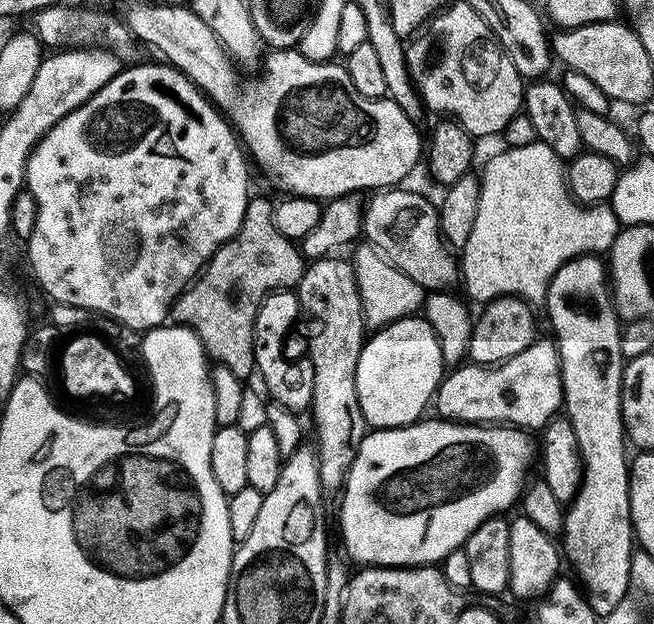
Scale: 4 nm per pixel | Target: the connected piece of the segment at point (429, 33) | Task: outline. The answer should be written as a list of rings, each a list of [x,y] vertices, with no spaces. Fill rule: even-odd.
[[[465,2],[455,4],[453,3],[439,14],[433,16],[427,27],[415,37],[416,41],[420,43],[420,81],[416,84],[416,88],[420,91],[420,99],[423,100],[425,109],[429,113],[437,112],[437,117],[451,118],[460,127],[465,128],[474,138],[481,138],[480,136],[499,137],[510,126],[510,122],[513,122],[516,116],[521,115],[522,109],[525,107],[526,81],[523,76],[518,74],[518,70],[514,70],[514,62],[510,62],[510,58],[504,52],[504,47],[496,43],[496,35],[492,33],[492,28],[486,24],[483,18]]]

